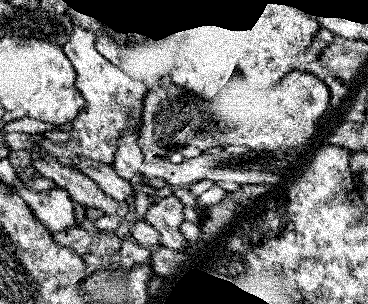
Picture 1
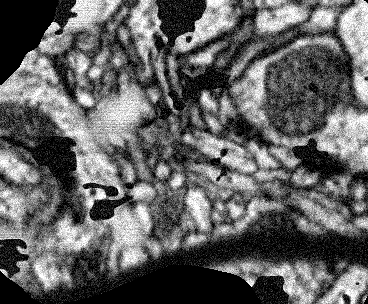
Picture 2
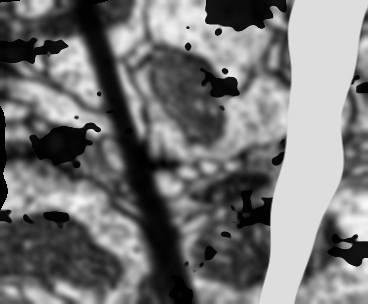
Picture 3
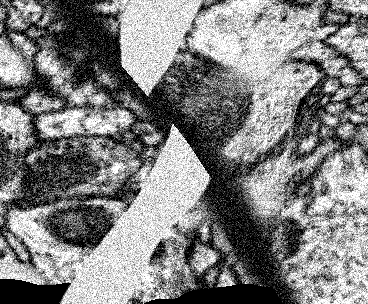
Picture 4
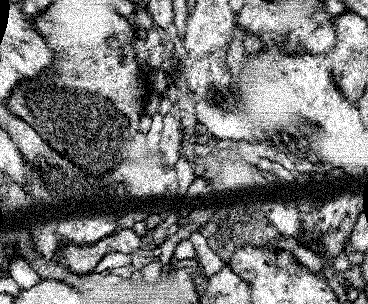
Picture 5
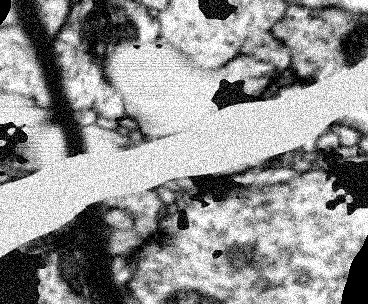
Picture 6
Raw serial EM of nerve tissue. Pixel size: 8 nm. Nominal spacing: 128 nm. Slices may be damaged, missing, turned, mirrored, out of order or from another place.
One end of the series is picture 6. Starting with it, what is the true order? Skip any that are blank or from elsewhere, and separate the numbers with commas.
6, 4, 1, 3, 2, 5

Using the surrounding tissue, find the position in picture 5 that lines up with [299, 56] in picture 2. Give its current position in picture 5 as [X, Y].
[68, 150]

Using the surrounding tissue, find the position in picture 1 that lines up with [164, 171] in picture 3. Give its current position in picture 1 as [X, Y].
[176, 151]

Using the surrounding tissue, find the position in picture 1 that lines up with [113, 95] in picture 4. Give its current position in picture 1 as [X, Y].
[75, 190]

